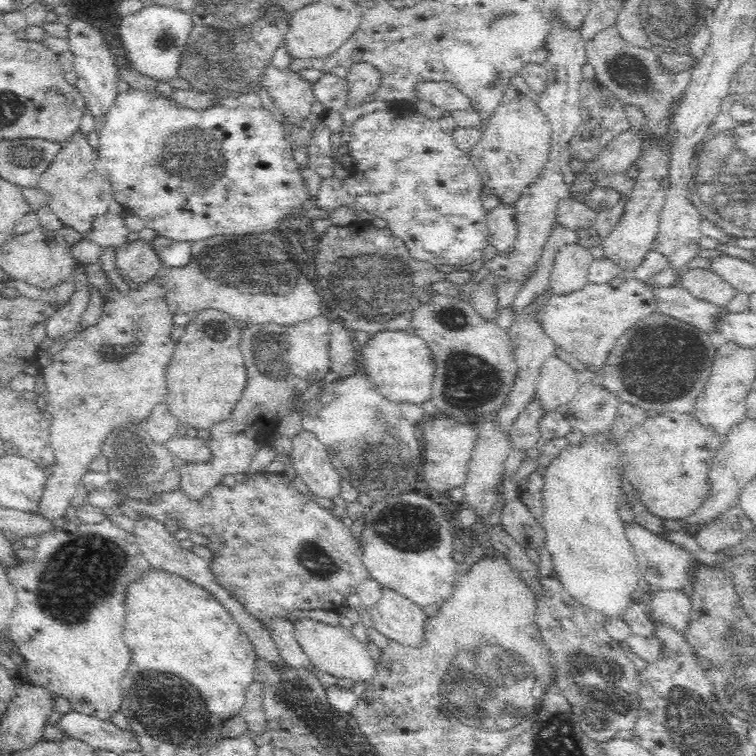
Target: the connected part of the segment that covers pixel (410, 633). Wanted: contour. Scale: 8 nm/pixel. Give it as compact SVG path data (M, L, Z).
M381 587L377 604L369 611L375 629L391 641L420 646L429 616L420 605L388 587Z

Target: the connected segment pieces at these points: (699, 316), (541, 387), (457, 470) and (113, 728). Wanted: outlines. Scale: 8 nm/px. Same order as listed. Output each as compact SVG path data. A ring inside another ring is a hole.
M644 282L650 289L656 312L676 318L692 325L699 332L711 335L713 317L726 310L695 297L689 290L679 284L670 286L654 286Z
M556 354L542 365L541 378L537 382L535 394L545 410L555 410L575 397L581 386L578 382L580 373L572 367L570 360L562 360Z
M432 416L428 422L422 424L424 447L421 447L420 471L427 484L427 490L441 493L451 488L462 487L466 480L467 465L476 444L476 434L476 426L462 422L456 417Z
M71 710L69 713L54 715L49 722L71 739L83 740L99 750L112 751L119 755L128 750L140 750L136 737L110 720Z

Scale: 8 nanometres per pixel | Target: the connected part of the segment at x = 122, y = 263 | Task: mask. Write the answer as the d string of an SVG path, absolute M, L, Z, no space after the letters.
M138 239L137 241L125 242L114 248L116 253L115 268L118 276L130 282L140 284L147 283L154 272L161 267L160 259L150 247L150 243Z

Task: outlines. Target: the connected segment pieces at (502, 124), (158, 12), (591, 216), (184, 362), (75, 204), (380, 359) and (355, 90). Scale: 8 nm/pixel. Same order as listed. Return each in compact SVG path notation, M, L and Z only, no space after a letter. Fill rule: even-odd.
M516 91L516 93L509 94L505 101L496 107L490 119L490 126L488 126L487 130L484 130L479 142L472 147L469 157L474 163L476 170L480 173L480 178L482 178L486 189L498 196L500 203L515 203L518 200L518 196L522 194L524 186L528 186L528 182L532 182L540 174L540 166L548 158L550 137L551 129L548 125L548 119L540 110L537 101L530 99L523 91Z
M145 5L139 11L122 18L118 36L122 48L126 50L128 64L132 71L144 74L156 80L172 80L178 78L182 62L182 53L193 26L192 17L183 10L172 6Z
M572 194L556 202L556 223L568 228L588 229L593 226L596 213L597 211L589 207L586 202L579 202Z
M208 308L198 312L196 316L191 316L180 342L176 344L174 358L168 364L168 370L165 371L167 392L164 399L170 406L170 412L178 420L190 424L188 427L211 429L218 422L226 420L234 404L240 400L244 392L248 376L246 376L246 366L244 366L240 348L230 346L228 342L214 340L216 330L220 330L222 334L242 331L238 324L239 322L232 316L228 316L226 312ZM182 370L184 370L184 378L182 378Z
M78 130L62 143L54 160L40 175L36 186L46 195L46 207L52 210L63 224L69 224L83 233L92 228L94 216L108 212L108 205L113 201L111 184L94 170L96 151L90 146L86 136Z
M380 330L370 335L359 363L363 375L389 401L422 405L431 397L434 361L426 342L408 330Z
M354 62L348 69L347 79L350 81L349 100L357 102L378 90L381 83L381 72L371 62Z

